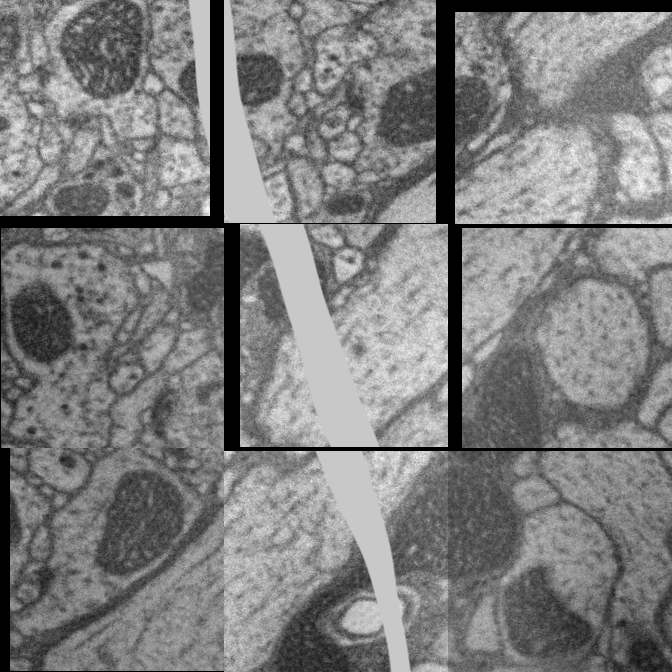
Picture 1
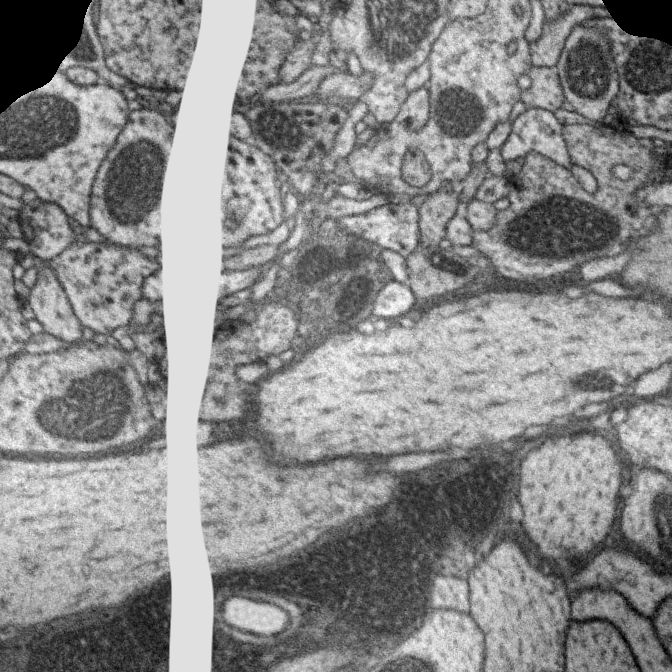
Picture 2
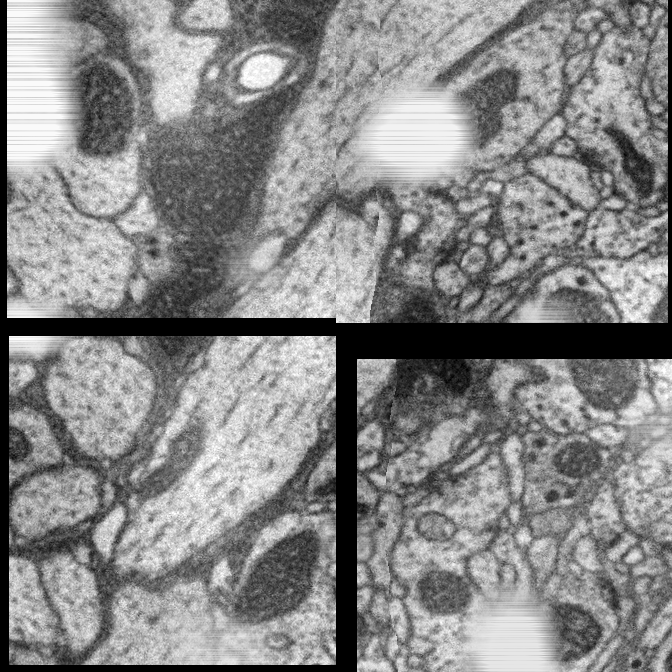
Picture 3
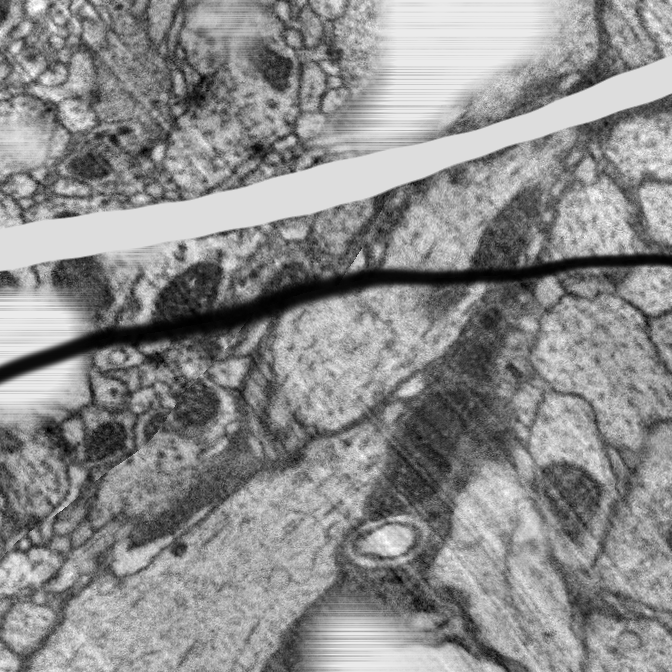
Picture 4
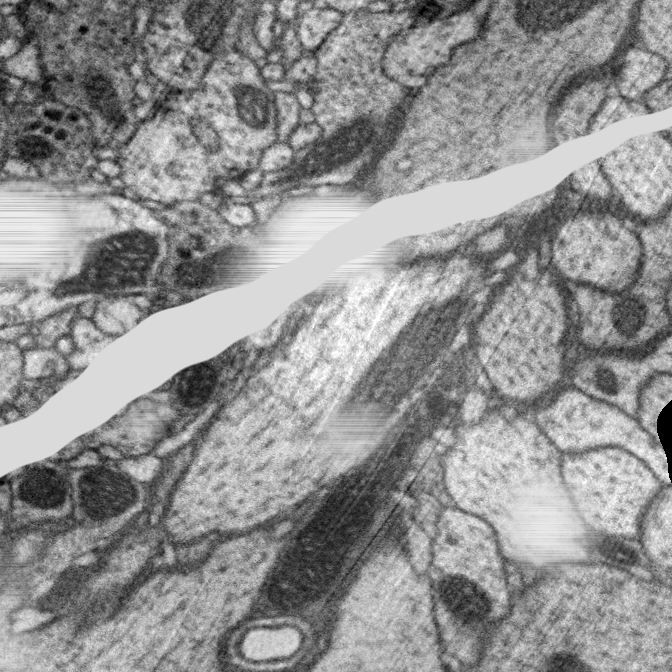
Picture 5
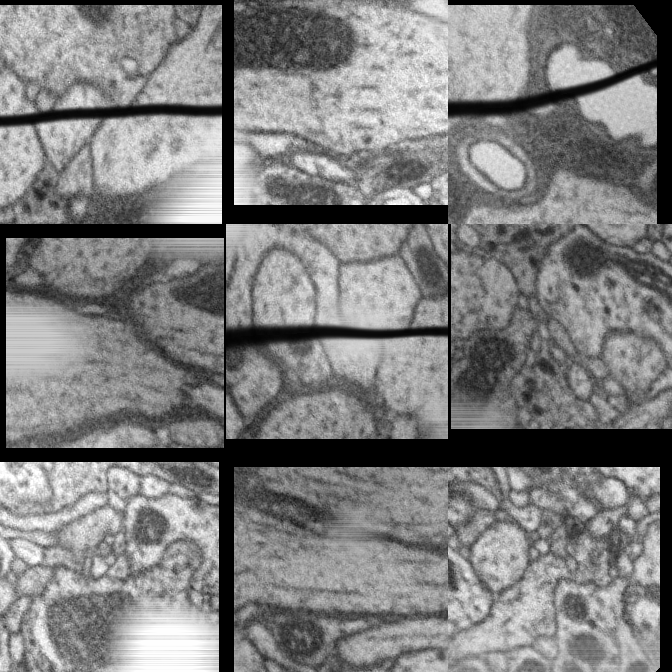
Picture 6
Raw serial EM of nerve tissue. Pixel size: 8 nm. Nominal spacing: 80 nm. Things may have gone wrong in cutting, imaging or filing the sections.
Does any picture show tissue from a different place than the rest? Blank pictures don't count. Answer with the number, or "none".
none

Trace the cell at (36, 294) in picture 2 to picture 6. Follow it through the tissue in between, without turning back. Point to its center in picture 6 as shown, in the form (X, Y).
(498, 556)

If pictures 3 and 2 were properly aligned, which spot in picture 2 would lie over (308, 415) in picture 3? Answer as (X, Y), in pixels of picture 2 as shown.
(418, 331)

